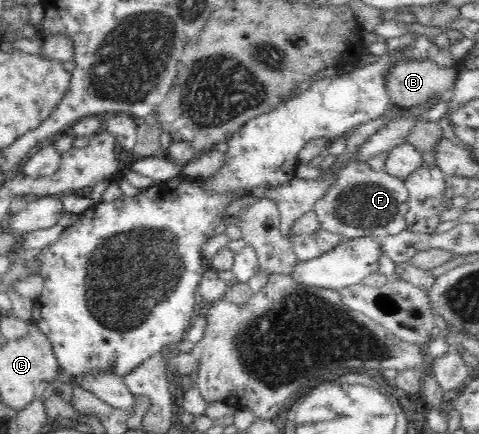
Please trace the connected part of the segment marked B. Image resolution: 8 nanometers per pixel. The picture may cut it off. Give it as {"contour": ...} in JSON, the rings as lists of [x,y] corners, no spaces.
{"contour":[[[430,57],[419,61],[397,61],[389,73],[385,75],[387,94],[391,102],[399,108],[415,108],[427,105],[433,97],[443,97],[453,89],[458,77],[456,65],[452,67],[439,67]]]}

